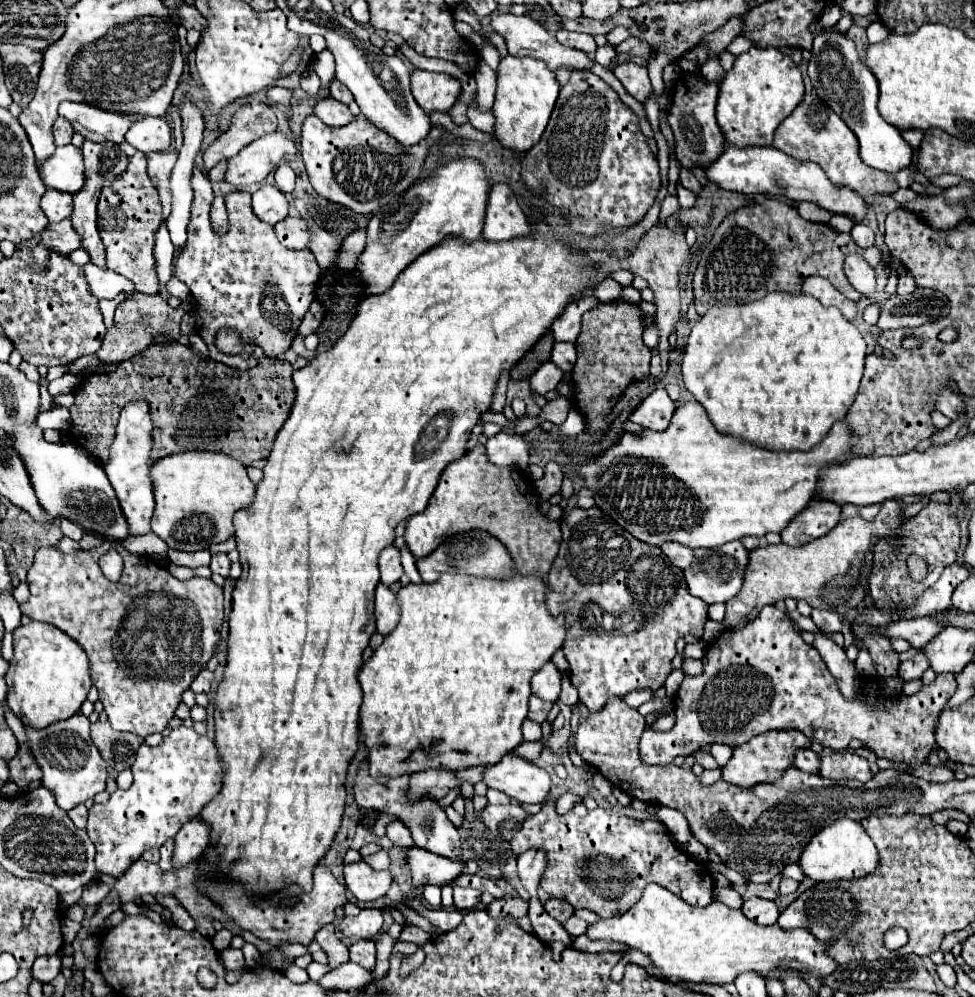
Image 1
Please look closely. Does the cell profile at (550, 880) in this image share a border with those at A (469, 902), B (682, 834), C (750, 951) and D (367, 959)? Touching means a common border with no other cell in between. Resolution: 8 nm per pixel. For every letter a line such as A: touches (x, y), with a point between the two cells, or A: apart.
A: apart
B: touches (671, 834)
C: touches (665, 889)
D: apart

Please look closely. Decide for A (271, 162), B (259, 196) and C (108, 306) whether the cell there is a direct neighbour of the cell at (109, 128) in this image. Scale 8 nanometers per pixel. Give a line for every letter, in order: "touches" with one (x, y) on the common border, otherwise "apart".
A: apart
B: apart
C: apart

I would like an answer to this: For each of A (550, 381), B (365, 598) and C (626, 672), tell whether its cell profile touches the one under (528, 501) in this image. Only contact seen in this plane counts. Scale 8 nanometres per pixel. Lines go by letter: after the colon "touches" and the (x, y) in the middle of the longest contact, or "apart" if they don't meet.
A: apart
B: touches (436, 486)
C: touches (558, 550)

